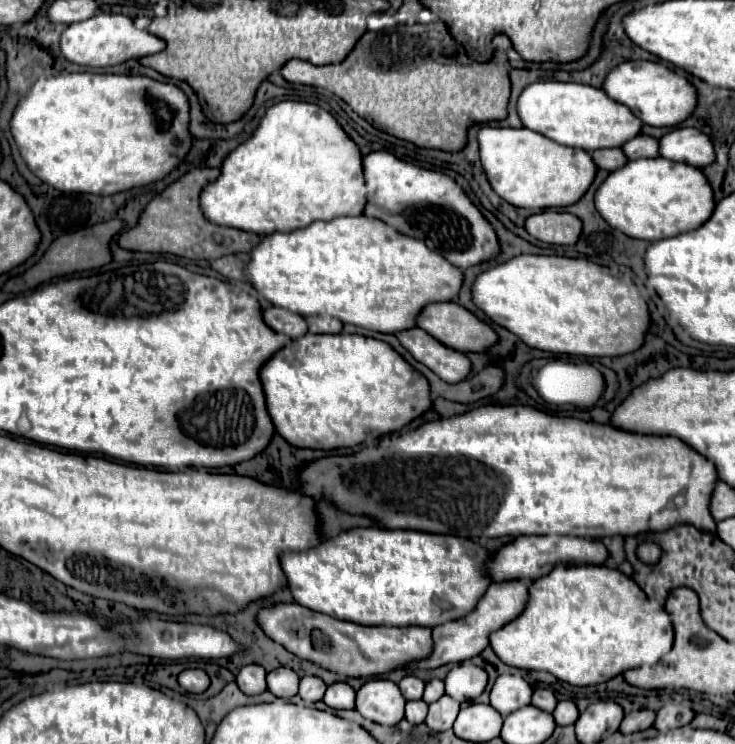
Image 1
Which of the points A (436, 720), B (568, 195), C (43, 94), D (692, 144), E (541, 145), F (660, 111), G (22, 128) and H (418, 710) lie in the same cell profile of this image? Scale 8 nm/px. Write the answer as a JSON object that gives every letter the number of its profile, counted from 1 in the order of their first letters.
{"A":1,"B":2,"C":3,"D":4,"E":2,"F":5,"G":3,"H":6}

